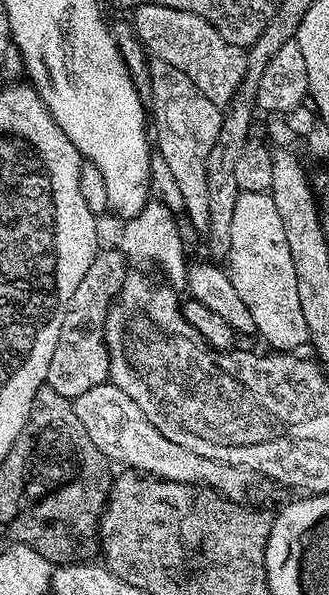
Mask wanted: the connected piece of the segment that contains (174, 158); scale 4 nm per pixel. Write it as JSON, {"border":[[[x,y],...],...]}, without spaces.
{"border":[[[152,58],[148,61],[148,92],[150,98],[150,120],[156,123],[154,128],[154,148],[159,156],[166,158],[166,166],[170,166],[170,174],[174,174],[174,182],[178,182],[178,194],[184,199],[183,211],[188,212],[188,220],[200,231],[200,234],[207,233],[210,222],[210,193],[206,186],[206,160],[210,158],[210,150],[218,138],[218,130],[222,130],[224,112],[221,105],[210,102],[182,70],[174,70],[166,62]]]}

